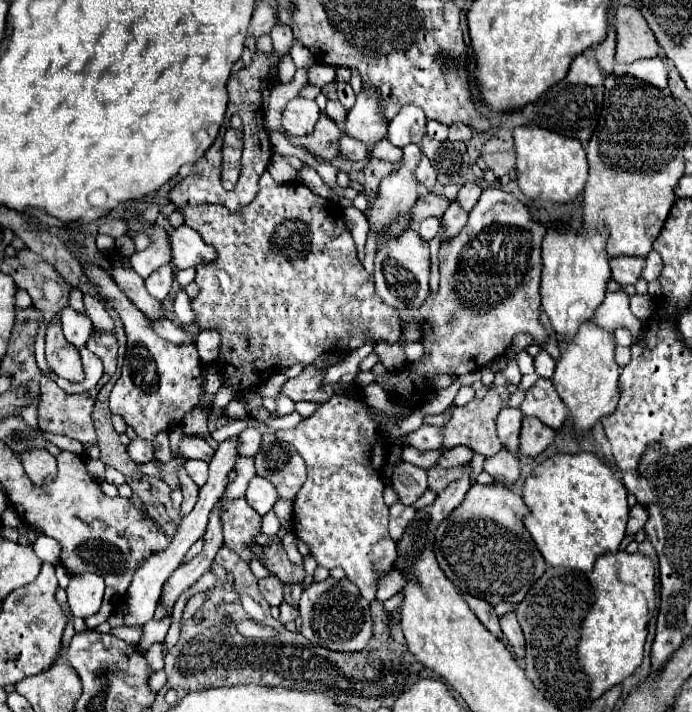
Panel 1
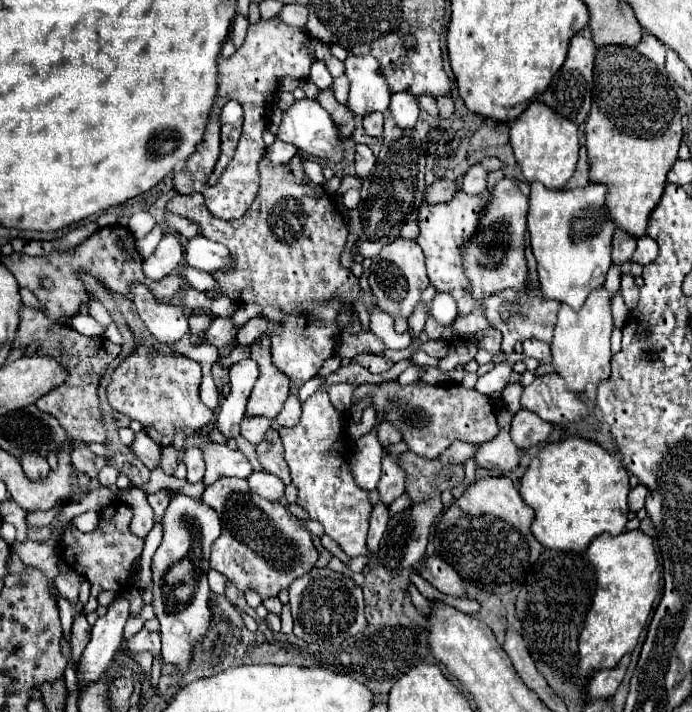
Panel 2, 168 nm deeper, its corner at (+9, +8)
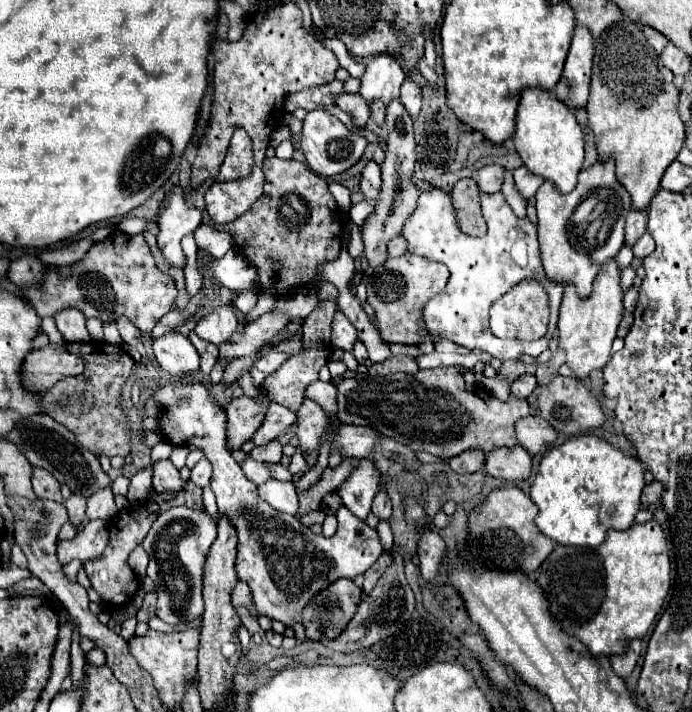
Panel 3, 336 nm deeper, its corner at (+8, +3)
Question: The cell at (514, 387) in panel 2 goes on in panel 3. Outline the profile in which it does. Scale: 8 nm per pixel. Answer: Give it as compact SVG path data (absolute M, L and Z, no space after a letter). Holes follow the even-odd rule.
M521 375L521 377L511 385L511 395L513 395L515 399L527 399L527 397L533 393L535 387L537 387L537 381L535 381L533 375Z

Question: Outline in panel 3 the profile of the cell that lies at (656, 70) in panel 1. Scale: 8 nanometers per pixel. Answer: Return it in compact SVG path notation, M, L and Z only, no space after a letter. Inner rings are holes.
M643 27L643 33L645 33L645 37L647 37L647 43L657 51L657 53L663 53L663 49L665 49L665 45L669 43L659 31L655 31L655 29L651 29L651 27Z

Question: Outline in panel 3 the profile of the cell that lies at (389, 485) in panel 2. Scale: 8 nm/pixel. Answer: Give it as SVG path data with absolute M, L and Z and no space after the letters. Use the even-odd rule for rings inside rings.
M379 489L375 499L373 499L373 509L371 509L379 519L389 519L391 517L391 499L385 489Z

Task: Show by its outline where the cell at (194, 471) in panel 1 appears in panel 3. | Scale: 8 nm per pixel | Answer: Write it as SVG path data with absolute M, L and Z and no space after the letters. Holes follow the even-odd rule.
M201 459L201 461L191 469L191 481L193 481L197 487L209 485L209 481L211 481L211 463L209 463L207 459Z

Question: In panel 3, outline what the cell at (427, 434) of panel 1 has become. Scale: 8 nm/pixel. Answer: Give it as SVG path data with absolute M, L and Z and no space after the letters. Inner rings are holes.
M341 425L333 449L339 449L343 457L369 457L375 443L379 441L379 433L371 427L359 427L359 425Z

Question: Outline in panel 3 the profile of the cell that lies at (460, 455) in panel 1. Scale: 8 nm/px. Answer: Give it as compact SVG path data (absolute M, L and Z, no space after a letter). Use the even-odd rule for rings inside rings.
M467 451L449 459L449 467L455 473L475 473L483 467L483 463L485 463L483 451Z

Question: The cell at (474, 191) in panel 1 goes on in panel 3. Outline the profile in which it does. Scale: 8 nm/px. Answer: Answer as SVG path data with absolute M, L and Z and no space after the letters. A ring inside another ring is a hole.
M485 165L473 173L473 179L477 181L477 187L481 193L497 193L501 191L503 183L503 167L501 165Z

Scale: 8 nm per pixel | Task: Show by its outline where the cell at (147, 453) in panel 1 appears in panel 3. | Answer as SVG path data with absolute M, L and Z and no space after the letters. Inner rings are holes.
M169 459L153 463L153 487L157 493L183 489L183 481L179 477L179 471L175 469L175 465Z

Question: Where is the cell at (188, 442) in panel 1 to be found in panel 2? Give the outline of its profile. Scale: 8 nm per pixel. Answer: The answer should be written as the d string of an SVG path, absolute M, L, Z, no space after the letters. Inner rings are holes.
M206 440L202 446L202 452L206 460L204 486L214 484L220 476L248 478L254 472L246 456L240 450L230 450L226 444L216 444L216 442Z

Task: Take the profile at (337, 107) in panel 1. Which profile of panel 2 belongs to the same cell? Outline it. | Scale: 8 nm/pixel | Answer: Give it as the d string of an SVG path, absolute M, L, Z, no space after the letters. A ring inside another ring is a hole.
M346 74L334 78L332 88L334 88L334 96L336 96L336 100L338 100L340 104L346 104L346 100L348 100L348 90L350 90L350 84L348 84L348 82L350 82L350 80L346 80Z

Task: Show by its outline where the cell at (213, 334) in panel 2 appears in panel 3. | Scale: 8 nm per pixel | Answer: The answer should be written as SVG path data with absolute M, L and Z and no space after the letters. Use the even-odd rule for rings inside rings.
M265 313L257 321L247 321L243 329L235 329L235 333L227 341L223 341L223 345L219 345L219 361L211 371L211 383L219 383L231 361L255 353L263 343L271 341L271 337L287 323L289 319L285 315Z

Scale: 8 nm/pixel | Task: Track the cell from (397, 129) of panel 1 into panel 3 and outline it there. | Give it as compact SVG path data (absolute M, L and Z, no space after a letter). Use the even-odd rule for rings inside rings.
M407 77L401 85L401 103L407 109L407 113L411 117L417 117L421 111L421 83L417 83L415 79Z

